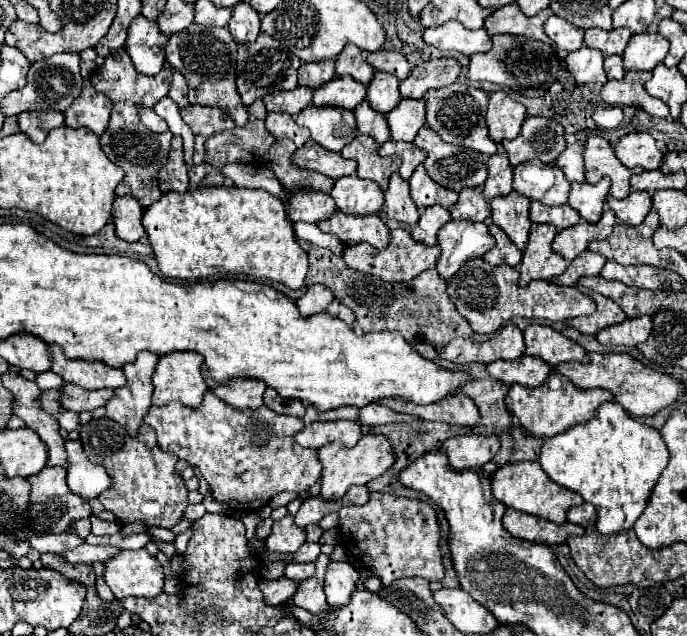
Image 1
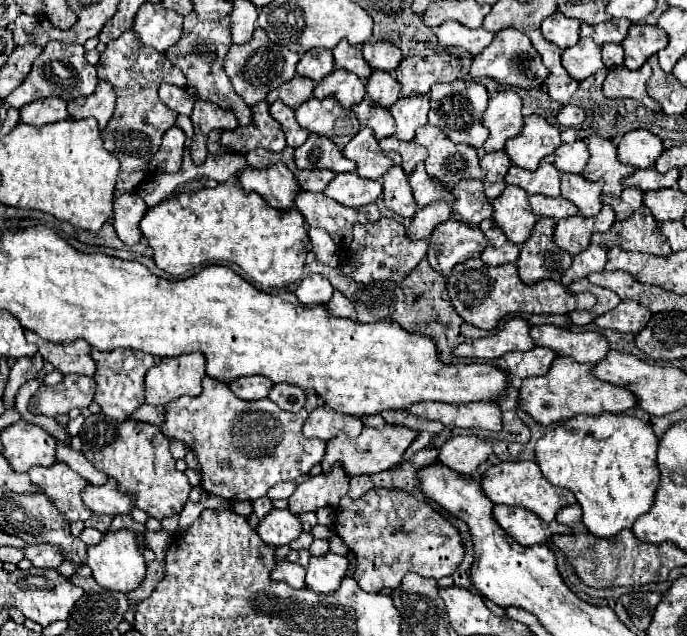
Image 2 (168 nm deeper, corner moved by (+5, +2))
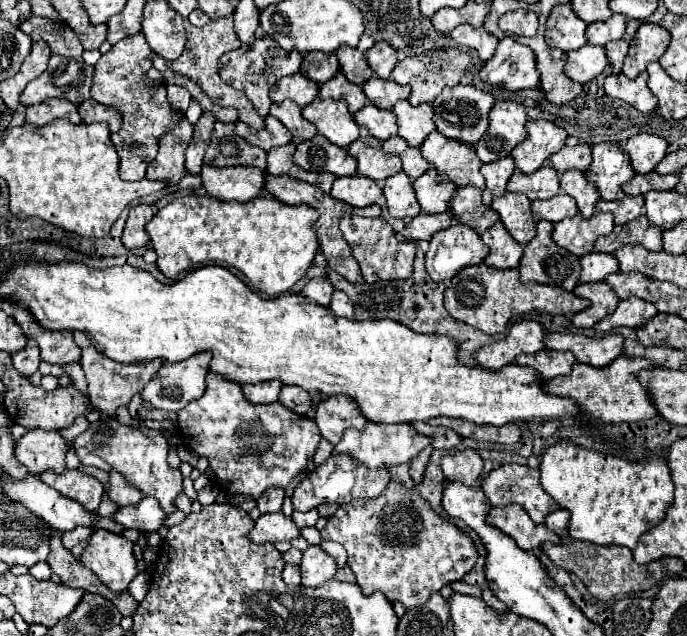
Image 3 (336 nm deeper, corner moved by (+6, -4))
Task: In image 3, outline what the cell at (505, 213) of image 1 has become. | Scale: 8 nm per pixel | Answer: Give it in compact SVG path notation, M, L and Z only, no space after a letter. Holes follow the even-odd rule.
M505 193L493 199L491 207L501 215L503 225L511 237L525 245L535 237L535 221L531 217L531 201L521 193Z

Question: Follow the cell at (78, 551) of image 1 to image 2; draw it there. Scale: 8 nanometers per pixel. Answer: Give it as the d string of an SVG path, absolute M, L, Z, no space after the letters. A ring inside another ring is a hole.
M26 545L26 559L32 561L34 567L58 567L64 561L62 551L56 545Z

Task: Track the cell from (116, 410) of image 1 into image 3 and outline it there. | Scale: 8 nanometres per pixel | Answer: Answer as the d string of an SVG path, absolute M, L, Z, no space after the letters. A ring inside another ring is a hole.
M73 331L73 337L77 341L77 345L81 347L81 367L85 371L85 377L87 377L87 385L89 385L89 397L91 397L91 403L105 415L113 417L117 407L121 405L129 405L131 397L139 391L143 391L145 383L157 373L157 369L161 367L161 359L151 359L151 361L145 361L145 363L117 363L113 359L107 359L105 355L101 355L93 345L91 341L87 339L87 335L83 335L81 331Z

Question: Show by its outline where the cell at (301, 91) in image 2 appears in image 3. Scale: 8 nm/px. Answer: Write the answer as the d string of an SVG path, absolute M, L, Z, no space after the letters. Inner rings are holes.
M293 73L289 77L279 79L271 87L271 99L273 101L291 99L299 107L305 107L305 105L309 105L317 97L317 91L319 91L319 85L313 79L307 79L301 73Z

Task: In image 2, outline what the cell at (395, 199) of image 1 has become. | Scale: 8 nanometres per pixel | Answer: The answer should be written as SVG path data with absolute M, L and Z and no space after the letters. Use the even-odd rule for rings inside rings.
M398 165L390 167L390 171L384 175L384 205L406 219L414 217L416 213L416 203L408 185L408 177Z

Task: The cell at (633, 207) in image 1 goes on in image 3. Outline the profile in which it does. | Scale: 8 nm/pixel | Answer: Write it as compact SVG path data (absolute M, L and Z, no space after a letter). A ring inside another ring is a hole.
M621 195L621 199L615 201L605 201L599 199L597 201L597 209L599 211L609 211L615 215L615 225L623 225L631 219L637 219L643 213L643 197L629 197L629 195Z

